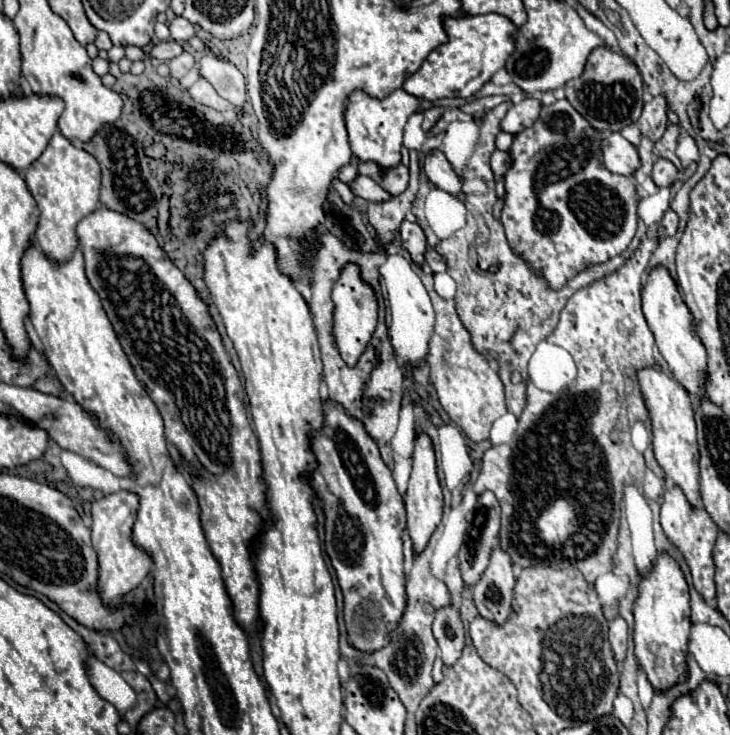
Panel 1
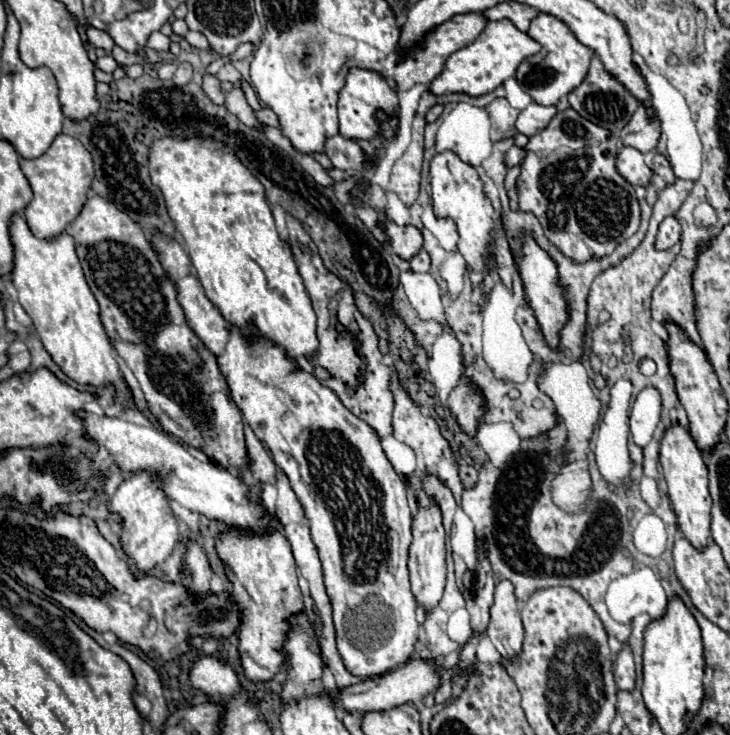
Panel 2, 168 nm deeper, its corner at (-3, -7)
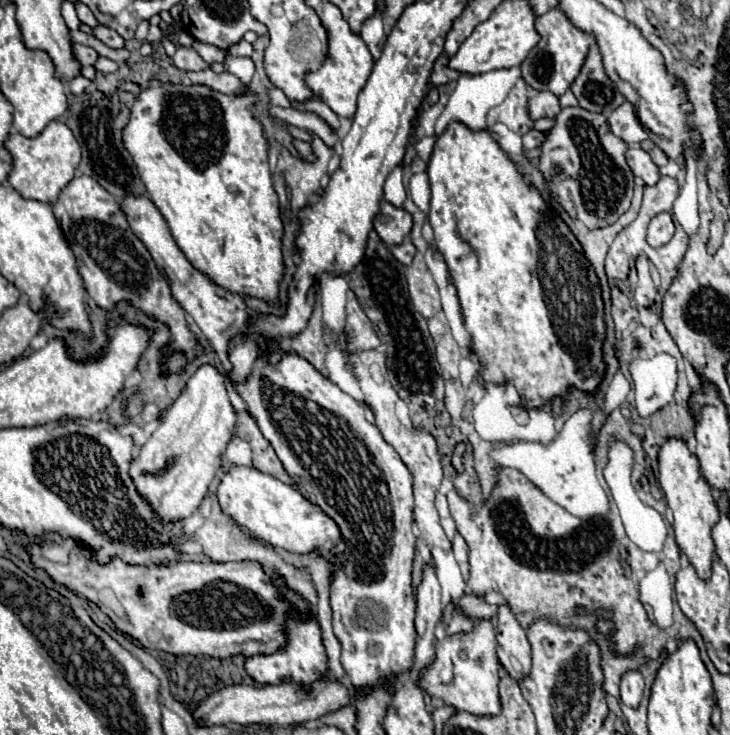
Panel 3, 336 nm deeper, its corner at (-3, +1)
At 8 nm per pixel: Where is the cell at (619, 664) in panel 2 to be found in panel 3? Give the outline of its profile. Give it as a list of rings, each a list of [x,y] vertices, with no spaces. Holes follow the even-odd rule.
[[[638,670],[628,672],[622,676],[622,684],[620,684],[620,700],[626,706],[638,708],[640,700],[642,700],[642,692],[644,692],[644,678]]]

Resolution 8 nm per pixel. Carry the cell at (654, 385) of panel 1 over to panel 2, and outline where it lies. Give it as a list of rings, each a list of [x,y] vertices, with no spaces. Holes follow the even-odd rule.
[[[674,424],[666,428],[660,440],[660,464],[664,470],[664,480],[668,484],[668,496],[678,518],[682,534],[696,546],[704,548],[710,538],[710,506],[712,498],[708,494],[708,470],[702,460],[702,452],[696,446],[688,426]]]

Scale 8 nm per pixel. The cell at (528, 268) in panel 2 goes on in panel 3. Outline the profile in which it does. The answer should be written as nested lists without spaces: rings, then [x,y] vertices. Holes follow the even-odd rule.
[[[450,122],[446,126],[446,130],[436,136],[434,142],[434,150],[428,162],[428,180],[430,180],[430,212],[428,212],[428,222],[434,230],[434,246],[436,250],[442,254],[446,266],[448,266],[448,274],[450,274],[450,282],[456,288],[458,300],[460,300],[460,308],[462,308],[462,322],[464,328],[470,332],[472,340],[470,340],[470,350],[472,354],[478,356],[478,364],[480,364],[480,378],[486,384],[496,384],[496,386],[516,386],[518,394],[520,394],[520,406],[524,410],[532,410],[532,408],[542,408],[548,402],[554,402],[556,398],[564,400],[570,392],[570,388],[576,388],[580,392],[588,392],[588,394],[596,394],[598,386],[604,380],[606,374],[606,362],[604,362],[604,340],[606,340],[606,324],[604,324],[604,302],[602,302],[602,290],[600,290],[600,282],[598,276],[594,272],[594,266],[586,260],[582,244],[576,240],[576,236],[572,234],[572,230],[566,226],[566,222],[560,218],[560,214],[556,214],[554,210],[548,208],[546,200],[542,198],[540,190],[532,188],[522,172],[520,166],[500,148],[500,144],[484,130],[470,130],[466,124],[462,122]]]

